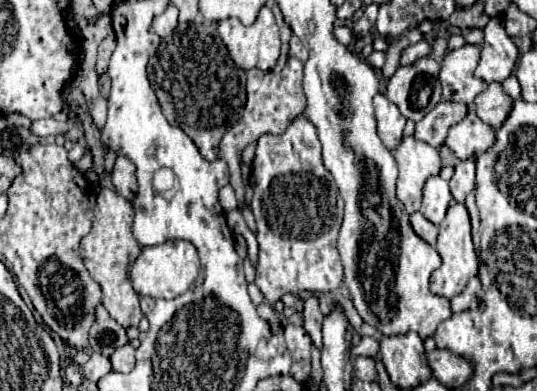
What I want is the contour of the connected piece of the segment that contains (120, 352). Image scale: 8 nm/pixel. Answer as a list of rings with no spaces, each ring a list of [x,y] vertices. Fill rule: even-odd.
[[[129,343],[119,347],[111,355],[111,365],[113,365],[113,371],[117,373],[129,373],[135,367],[135,349]]]

